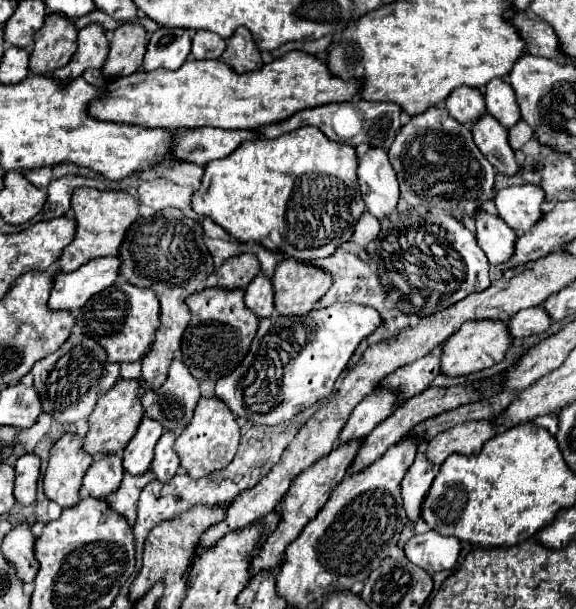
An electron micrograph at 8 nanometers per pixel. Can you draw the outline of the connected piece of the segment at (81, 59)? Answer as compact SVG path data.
M91 24L83 30L79 30L77 38L77 52L71 58L71 62L59 70L53 72L53 76L61 82L79 78L87 68L101 70L109 54L109 40L105 34L105 28L99 24Z

